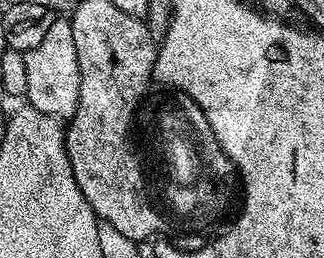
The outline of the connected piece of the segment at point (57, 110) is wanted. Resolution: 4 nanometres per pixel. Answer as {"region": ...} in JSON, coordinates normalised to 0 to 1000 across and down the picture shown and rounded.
{"region":[[[176,62],[114,186],[71,213],[83,267],[90,341],[80,391],[114,434],[185,465],[213,465],[238,434],[238,388],[250,341],[250,295],[238,264],[238,186],[225,186],[225,109],[204,66]]]}

